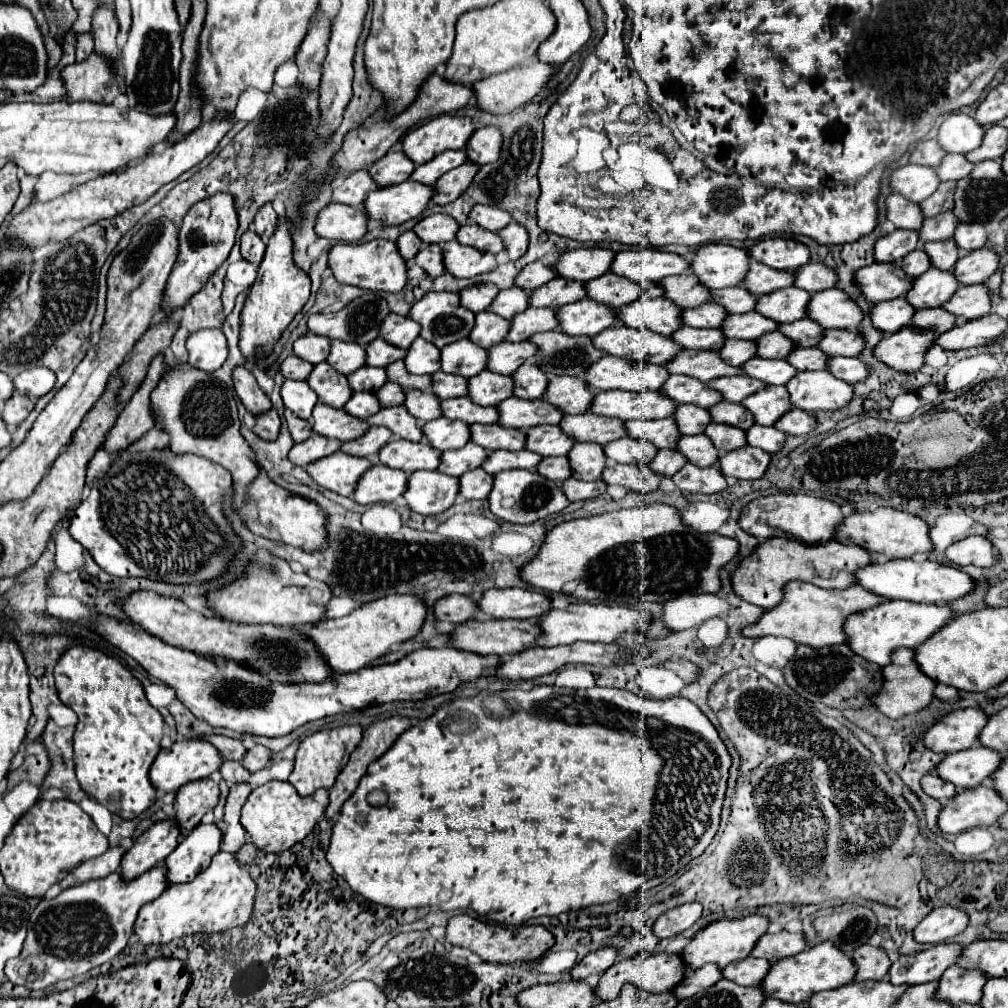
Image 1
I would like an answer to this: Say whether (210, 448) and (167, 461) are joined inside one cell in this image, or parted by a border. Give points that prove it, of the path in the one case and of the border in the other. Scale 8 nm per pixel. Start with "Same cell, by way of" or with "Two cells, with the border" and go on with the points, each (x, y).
Two cells, with the border (167, 446), (169, 450), (175, 451), (177, 454), (198, 454), (223, 466), (232, 476), (231, 494)

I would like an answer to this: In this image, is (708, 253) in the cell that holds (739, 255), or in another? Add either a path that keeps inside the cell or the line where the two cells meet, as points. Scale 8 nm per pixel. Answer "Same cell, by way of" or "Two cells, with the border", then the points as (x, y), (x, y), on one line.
Same cell, by way of (733, 256)

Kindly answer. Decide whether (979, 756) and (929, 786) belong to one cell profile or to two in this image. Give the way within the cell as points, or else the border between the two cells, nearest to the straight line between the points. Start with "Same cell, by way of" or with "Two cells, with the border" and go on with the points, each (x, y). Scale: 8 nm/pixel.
Two cells, with the border (933, 772), (937, 773), (942, 779), (952, 782), (959, 790)

